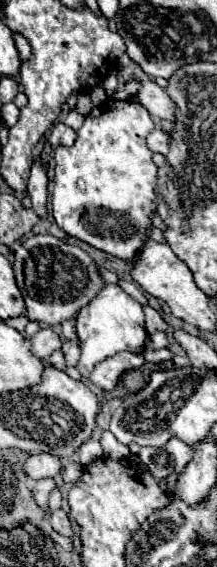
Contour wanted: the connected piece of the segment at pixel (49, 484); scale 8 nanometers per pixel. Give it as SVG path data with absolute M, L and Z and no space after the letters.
M41 479L41 481L37 481L35 487L33 487L33 495L35 495L35 499L37 499L37 505L43 507L45 511L47 511L49 493L51 493L55 487L57 487L57 485L55 485L53 479Z

